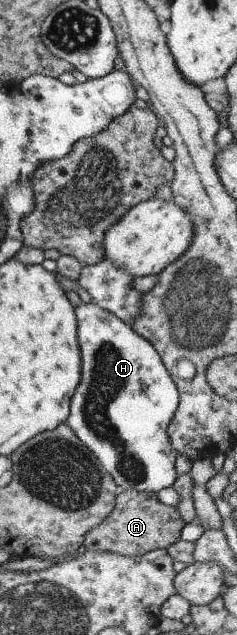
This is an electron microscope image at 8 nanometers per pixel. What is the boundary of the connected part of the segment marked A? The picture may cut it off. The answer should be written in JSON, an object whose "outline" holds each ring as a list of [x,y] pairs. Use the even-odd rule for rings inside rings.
{"outline":[[[119,490],[113,510],[85,534],[82,545],[87,551],[109,551],[132,557],[171,546],[179,540],[183,525],[178,510],[159,502],[155,493]]]}

